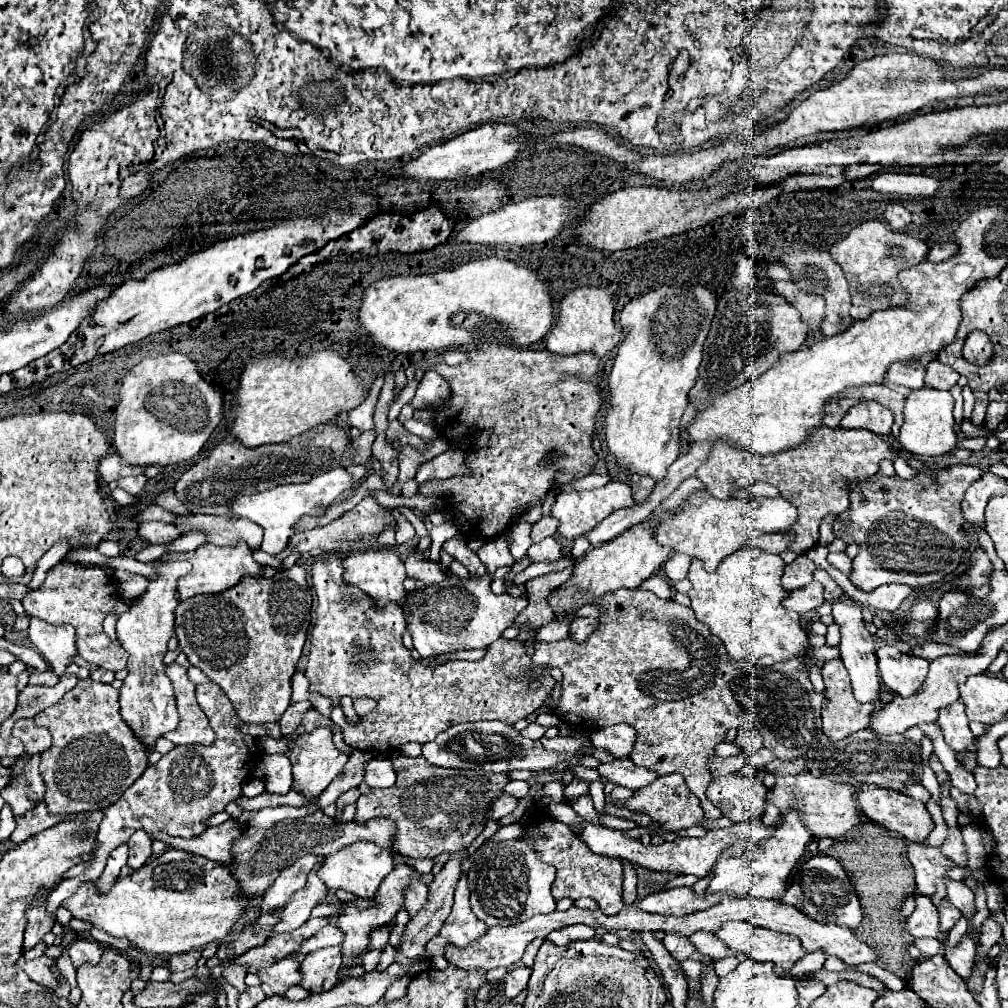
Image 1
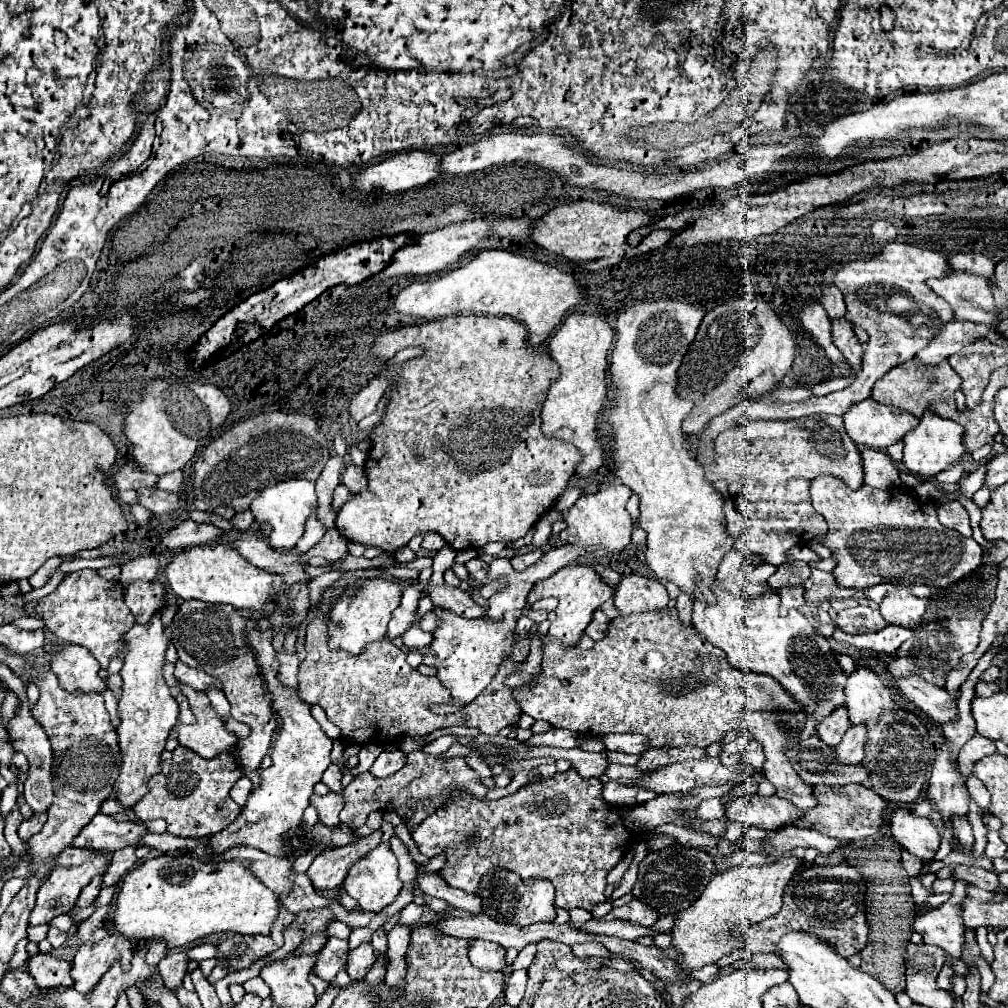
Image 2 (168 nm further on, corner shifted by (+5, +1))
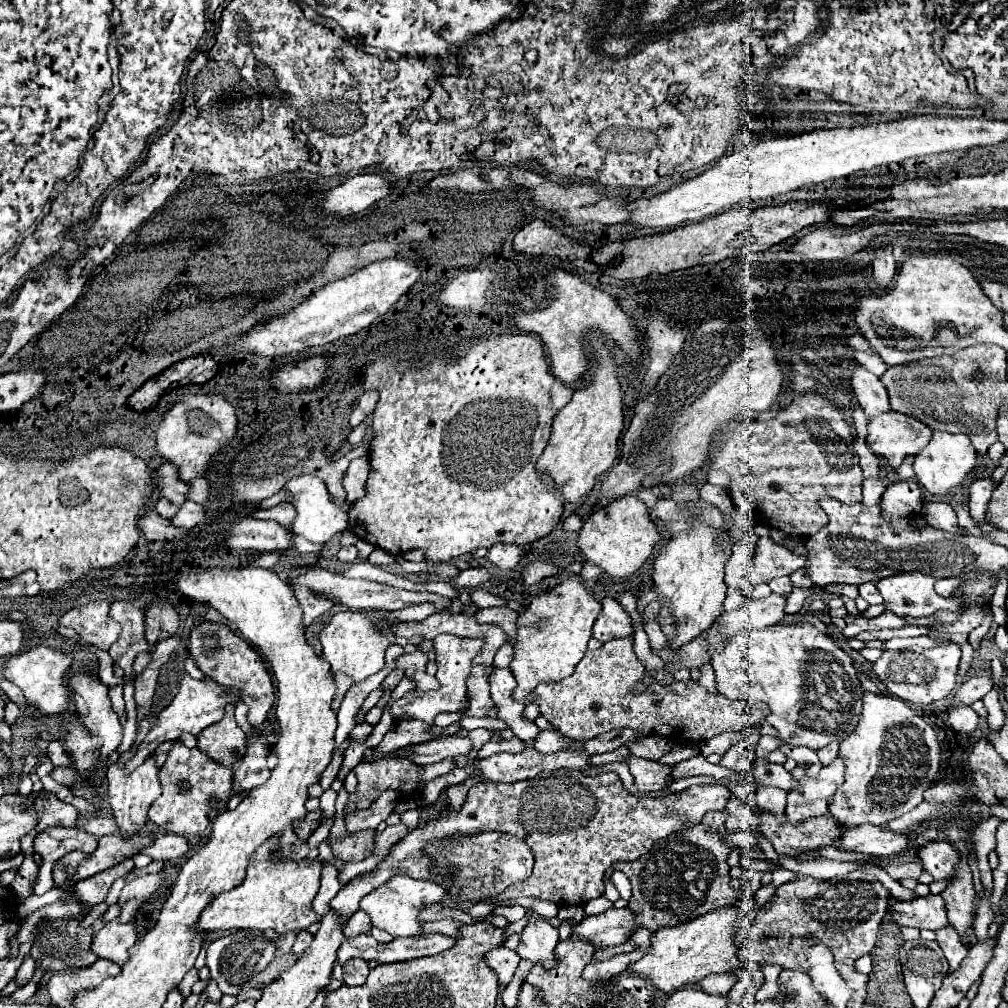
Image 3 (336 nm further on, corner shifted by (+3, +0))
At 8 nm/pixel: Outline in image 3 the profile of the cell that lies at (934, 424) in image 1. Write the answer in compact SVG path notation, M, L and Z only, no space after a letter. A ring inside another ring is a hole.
M935 429L929 445L921 453L915 455L913 471L919 485L923 485L931 495L941 497L941 495L951 493L957 485L961 485L973 473L975 459L977 459L977 453L971 445L969 435L953 435L953 433Z

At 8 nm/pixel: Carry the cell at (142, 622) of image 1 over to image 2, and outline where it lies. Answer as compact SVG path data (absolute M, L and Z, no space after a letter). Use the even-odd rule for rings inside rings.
M155 614L149 626L133 624L133 628L125 634L125 640L129 644L129 652L125 654L125 664L121 668L121 678L125 684L119 700L121 724L117 728L121 766L119 778L113 784L113 796L123 808L133 808L147 794L149 778L159 772L161 752L165 750L167 736L177 722L179 706L163 678L165 652L169 640L163 632L161 614Z

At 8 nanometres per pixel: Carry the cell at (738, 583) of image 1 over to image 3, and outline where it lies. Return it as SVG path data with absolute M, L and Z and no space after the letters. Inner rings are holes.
M777 623L777 625L765 627L765 629L761 629L761 631L755 631L753 635L731 635L731 637L723 637L723 635L721 635L721 629L723 629L721 625L715 625L715 627L711 627L711 631L707 631L707 633L709 633L709 643L711 643L711 649L709 649L709 653L711 653L711 665L713 665L715 675L717 675L717 691L723 693L723 695L729 697L729 699L743 699L743 701L747 701L747 703L751 703L751 705L753 705L753 703L759 703L759 701L765 701L765 703L769 705L769 709L771 709L771 717L769 717L767 721L779 731L783 743L793 743L793 745L811 747L811 749L821 749L821 747L825 747L827 743L831 743L833 739L843 741L843 737L849 735L849 731L853 731L853 727L857 725L857 715L861 713L861 683L859 683L859 679L857 679L857 671L855 671L855 667L853 667L851 657L849 657L841 647L837 647L837 643L835 643L831 637L823 635L823 633L821 633L815 625L811 625L811 623L791 623L791 625L781 625L781 623ZM719 645L723 647L723 651L717 651Z

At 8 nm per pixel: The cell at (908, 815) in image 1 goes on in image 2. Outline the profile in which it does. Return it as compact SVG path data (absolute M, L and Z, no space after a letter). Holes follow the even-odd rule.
M897 808L889 820L889 830L895 836L895 840L919 860L929 862L935 858L941 836L937 828L931 824L931 820L919 818L917 814Z

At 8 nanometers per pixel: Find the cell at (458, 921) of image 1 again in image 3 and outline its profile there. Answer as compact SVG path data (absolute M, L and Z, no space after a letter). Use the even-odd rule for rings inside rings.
M503 945L493 947L493 949L485 955L485 963L489 963L489 967L499 975L501 987L505 987L505 985L511 981L515 969L517 969L517 965L519 965L519 961L521 961L521 957L519 957L515 951L503 947Z

